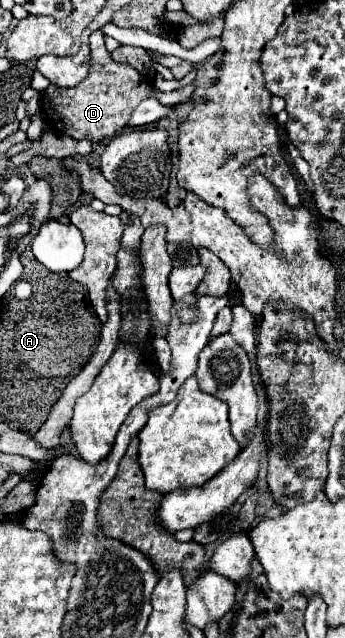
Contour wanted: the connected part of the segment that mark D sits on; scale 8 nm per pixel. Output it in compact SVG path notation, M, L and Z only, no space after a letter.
M92 32L90 56L92 56L92 68L84 82L80 82L74 88L60 88L50 84L42 92L42 114L54 132L72 136L76 140L88 138L92 142L102 142L106 138L116 136L116 132L120 132L126 126L130 112L144 98L156 98L166 106L174 106L186 101L194 91L194 84L188 84L178 91L162 92L154 86L154 82L148 76L140 74L134 66L128 66L124 62L114 62L104 46L102 32Z

